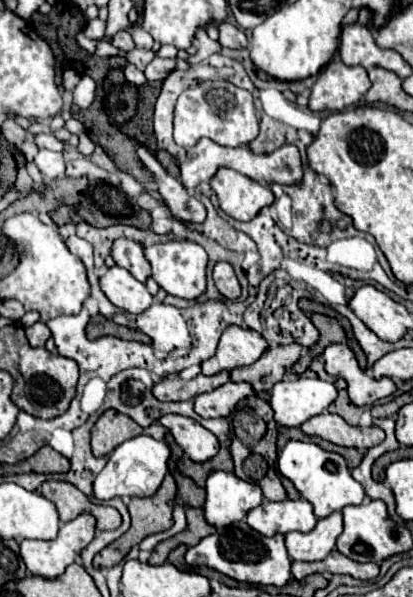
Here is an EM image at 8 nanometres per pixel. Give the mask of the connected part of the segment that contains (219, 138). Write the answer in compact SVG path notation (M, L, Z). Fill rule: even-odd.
M223 79L203 81L183 91L175 105L175 143L193 147L199 139L209 137L223 147L241 147L251 143L259 133L259 119L249 91Z

